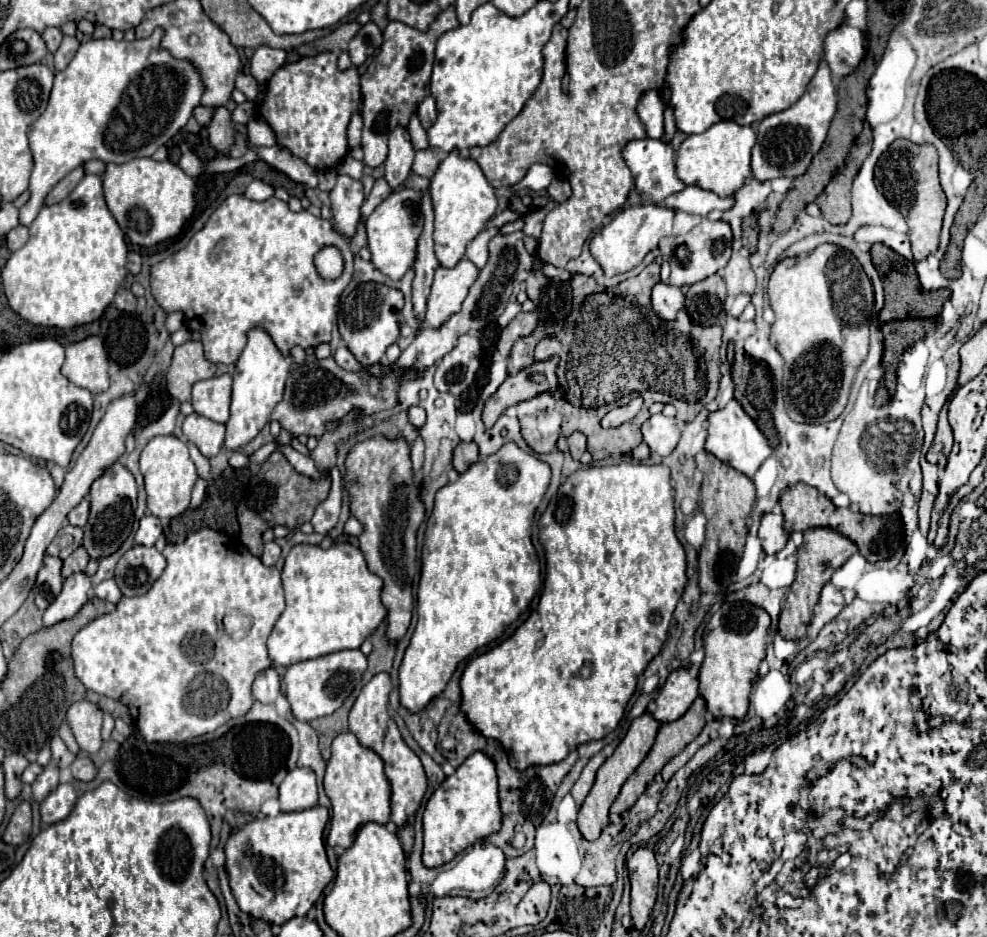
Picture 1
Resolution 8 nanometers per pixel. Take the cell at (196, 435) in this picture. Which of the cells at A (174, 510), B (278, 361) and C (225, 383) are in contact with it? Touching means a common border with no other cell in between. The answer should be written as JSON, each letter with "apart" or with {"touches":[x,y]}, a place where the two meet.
{"A":{"touches":[185,439]},"B":{"touches":[224,435]},"C":{"touches":[209,418]}}

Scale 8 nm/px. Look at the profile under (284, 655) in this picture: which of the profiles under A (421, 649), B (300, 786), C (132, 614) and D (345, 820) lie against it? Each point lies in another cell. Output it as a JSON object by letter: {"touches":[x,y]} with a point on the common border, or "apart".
{"A":"apart","B":"apart","C":{"touches":[276,620]},"D":"apart"}

